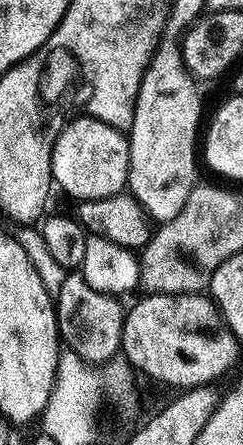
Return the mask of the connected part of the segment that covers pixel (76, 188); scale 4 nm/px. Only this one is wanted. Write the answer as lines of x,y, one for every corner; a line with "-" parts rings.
90,115
74,117
66,123
53,146
53,181
62,187
73,201
120,195
129,182
129,141
112,123
92,119

